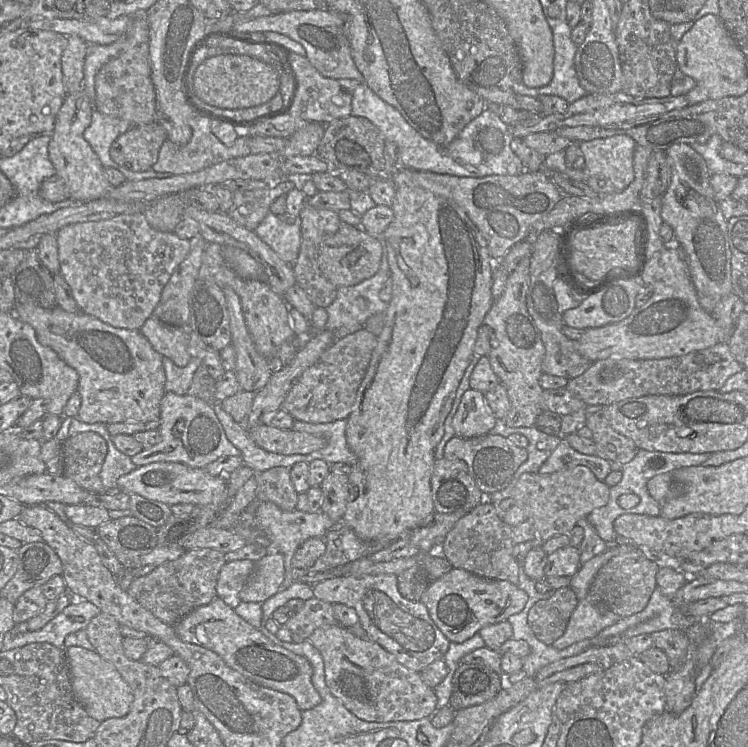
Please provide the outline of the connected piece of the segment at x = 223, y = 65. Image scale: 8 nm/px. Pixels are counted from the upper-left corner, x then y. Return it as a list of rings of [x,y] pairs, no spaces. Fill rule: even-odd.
[[[215,55],[198,66],[189,87],[194,102],[201,109],[219,114],[215,107],[240,109],[267,103],[280,89],[280,75],[272,65],[250,56]]]

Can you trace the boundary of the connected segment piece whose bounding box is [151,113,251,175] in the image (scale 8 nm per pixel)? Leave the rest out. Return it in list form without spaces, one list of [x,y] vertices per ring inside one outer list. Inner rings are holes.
[[[193,113],[191,116],[192,137],[190,141],[179,146],[169,139],[166,139],[159,151],[156,163],[151,167],[156,172],[170,173],[171,175],[182,175],[200,171],[206,167],[218,164],[232,158],[243,157],[251,154],[249,148],[249,131],[242,131],[236,141],[230,145],[224,145],[211,131],[212,121],[204,116]]]

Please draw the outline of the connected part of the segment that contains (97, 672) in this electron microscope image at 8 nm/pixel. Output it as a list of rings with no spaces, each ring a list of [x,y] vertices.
[[[79,646],[67,648],[66,659],[73,693],[89,716],[102,722],[109,718],[124,717],[129,713],[134,695],[113,664],[97,652]]]

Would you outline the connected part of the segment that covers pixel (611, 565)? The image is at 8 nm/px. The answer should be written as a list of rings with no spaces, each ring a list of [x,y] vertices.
[[[636,545],[615,546],[615,555],[598,571],[588,593],[588,600],[598,608],[623,617],[640,612],[656,588],[660,561]]]

